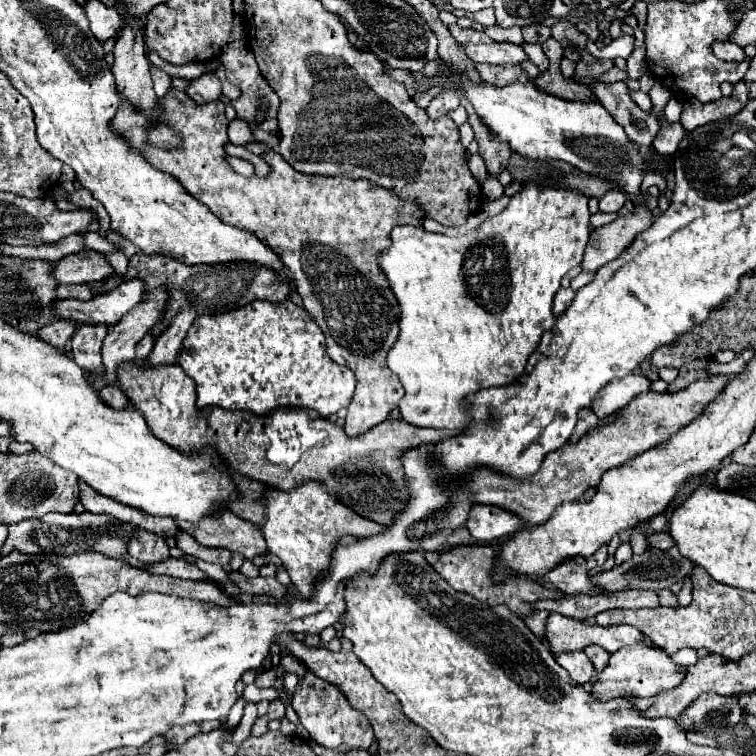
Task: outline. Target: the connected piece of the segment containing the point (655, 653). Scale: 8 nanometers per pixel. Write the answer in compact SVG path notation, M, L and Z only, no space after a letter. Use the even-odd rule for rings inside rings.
M634 644L610 654L606 668L600 672L600 680L592 684L592 696L594 700L600 700L600 702L608 702L624 696L650 698L658 694L658 690L662 688L674 688L676 684L680 684L682 676L684 676L684 666L672 664L664 650L650 648L646 644Z

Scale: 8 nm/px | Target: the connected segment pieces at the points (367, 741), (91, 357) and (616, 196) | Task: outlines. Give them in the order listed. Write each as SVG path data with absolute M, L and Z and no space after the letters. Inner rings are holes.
M306 672L302 682L298 682L298 688L294 692L294 710L302 726L308 730L310 738L324 748L350 752L356 748L370 748L370 744L374 742L374 734L368 720L350 706L346 696L342 696L342 692L334 684L318 678L312 672Z
M104 324L80 326L72 338L72 360L78 362L84 370L102 372L100 346L106 334L108 334L108 326Z
M610 190L600 198L600 210L602 212L618 212L626 202L626 196L622 196L622 192L618 190Z

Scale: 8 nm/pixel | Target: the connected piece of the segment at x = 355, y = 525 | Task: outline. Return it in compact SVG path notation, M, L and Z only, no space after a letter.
M308 480L290 492L278 488L266 488L264 492L266 524L258 526L258 530L266 540L268 552L276 554L282 560L282 566L286 568L292 584L302 596L310 596L316 574L328 568L330 554L338 538L342 538L344 534L354 534L362 538L384 530L384 526L380 526L378 522L358 516L356 512L352 512L352 508L330 496L326 486L318 480Z

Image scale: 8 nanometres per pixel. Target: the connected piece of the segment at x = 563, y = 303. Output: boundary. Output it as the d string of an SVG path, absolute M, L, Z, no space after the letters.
M560 288L554 296L554 316L560 316L574 300L574 290L572 288Z

